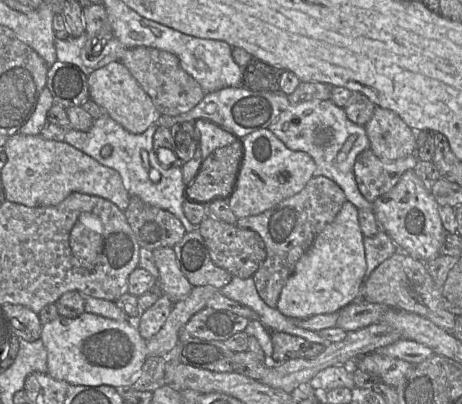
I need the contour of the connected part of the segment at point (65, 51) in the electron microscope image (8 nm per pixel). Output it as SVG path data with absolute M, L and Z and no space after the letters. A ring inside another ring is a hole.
M85 32L78 37L69 37L65 40L56 38L57 60L78 66L86 76L112 61L118 61L116 54L110 53L108 56L103 57L103 55L100 55L101 52L95 55L95 57L99 56L98 59L89 61L86 57L86 41L87 34Z

